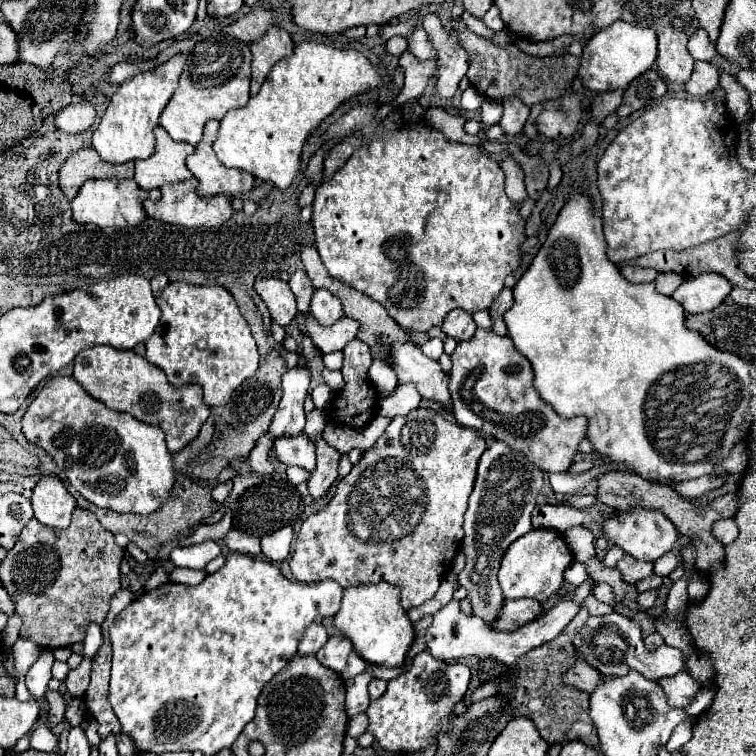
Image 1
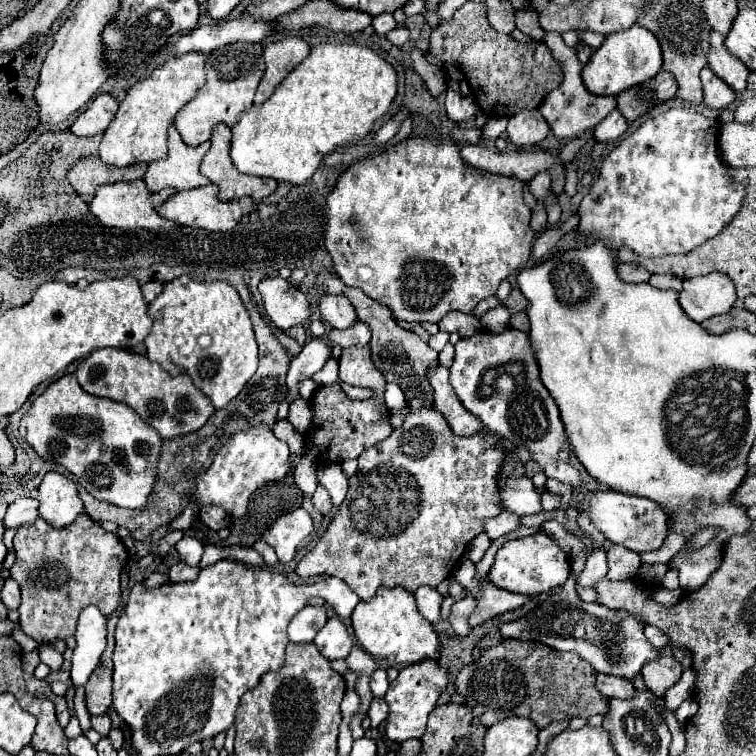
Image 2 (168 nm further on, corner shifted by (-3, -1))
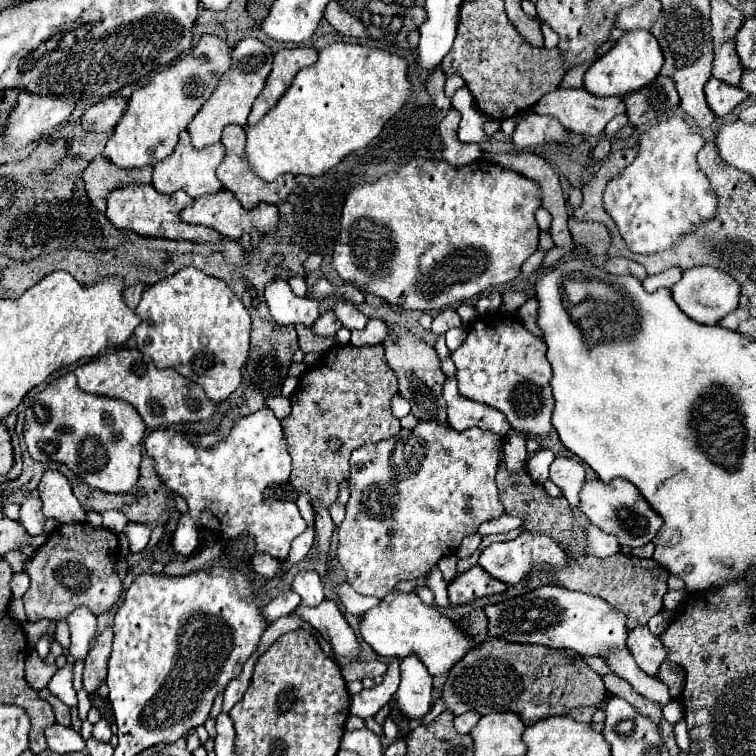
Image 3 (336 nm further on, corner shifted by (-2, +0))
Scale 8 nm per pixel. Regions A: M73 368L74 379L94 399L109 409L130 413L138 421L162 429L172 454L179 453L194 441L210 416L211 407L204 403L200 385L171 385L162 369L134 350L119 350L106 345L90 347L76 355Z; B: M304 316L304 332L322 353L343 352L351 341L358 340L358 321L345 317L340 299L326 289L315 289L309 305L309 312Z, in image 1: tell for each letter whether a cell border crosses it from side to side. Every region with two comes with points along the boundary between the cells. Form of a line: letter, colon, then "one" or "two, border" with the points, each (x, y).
A: one
B: two, border (309, 312), (322, 325), (332, 324), (343, 316)

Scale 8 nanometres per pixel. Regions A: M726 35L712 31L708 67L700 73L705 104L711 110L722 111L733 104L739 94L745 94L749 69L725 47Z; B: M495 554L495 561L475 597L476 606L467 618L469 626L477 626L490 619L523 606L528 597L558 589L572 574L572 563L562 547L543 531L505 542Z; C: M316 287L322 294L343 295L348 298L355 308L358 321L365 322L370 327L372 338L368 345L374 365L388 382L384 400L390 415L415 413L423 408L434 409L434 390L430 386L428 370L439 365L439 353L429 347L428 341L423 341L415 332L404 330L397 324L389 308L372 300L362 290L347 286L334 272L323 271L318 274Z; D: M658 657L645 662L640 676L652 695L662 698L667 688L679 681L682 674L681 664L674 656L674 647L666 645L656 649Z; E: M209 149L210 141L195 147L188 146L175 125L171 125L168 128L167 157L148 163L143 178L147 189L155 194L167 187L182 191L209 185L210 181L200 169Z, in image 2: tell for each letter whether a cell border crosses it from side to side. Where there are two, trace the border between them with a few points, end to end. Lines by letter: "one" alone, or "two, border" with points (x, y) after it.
A: two, border (707, 67), (723, 80), (738, 94)
B: two, border (485, 580), (490, 580), (495, 585), (510, 592), (523, 593), (528, 596)
C: two, border (388, 383), (392, 381), (400, 388), (405, 397), (406, 411)
D: one
E: one

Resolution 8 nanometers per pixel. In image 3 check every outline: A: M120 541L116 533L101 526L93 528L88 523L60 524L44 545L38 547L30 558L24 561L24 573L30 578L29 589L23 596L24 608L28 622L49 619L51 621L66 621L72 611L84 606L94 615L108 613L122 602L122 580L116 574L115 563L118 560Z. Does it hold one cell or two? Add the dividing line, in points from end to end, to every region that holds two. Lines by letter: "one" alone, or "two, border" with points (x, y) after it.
A: one

